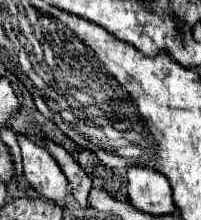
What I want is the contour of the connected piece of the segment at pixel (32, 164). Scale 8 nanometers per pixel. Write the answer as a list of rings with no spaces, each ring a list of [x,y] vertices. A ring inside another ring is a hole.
[[[18,134],[18,144],[22,148],[24,178],[40,196],[62,200],[68,194],[68,180],[52,154],[44,146],[34,144],[26,134]]]

